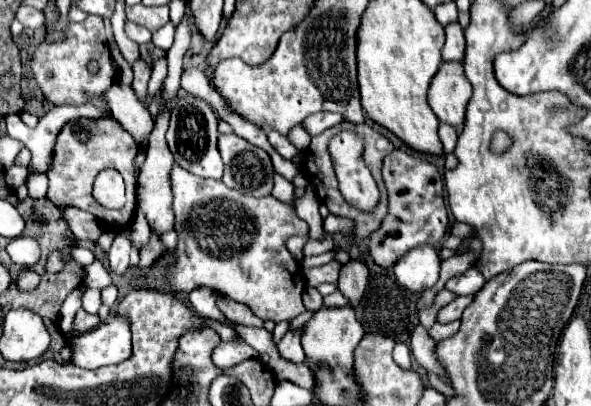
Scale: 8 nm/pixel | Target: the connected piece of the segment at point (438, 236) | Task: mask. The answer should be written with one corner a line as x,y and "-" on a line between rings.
394,150
390,152
384,162
382,162
382,178
388,190
388,214
382,220
382,226
370,236
370,256
374,258
374,262
382,268
392,268
396,264
396,260
400,256
404,256
408,250
412,250
418,244
438,244
446,232
448,232
448,210
444,206
444,182
442,176
438,174
438,170
422,160
420,156
414,156
412,152
406,150

